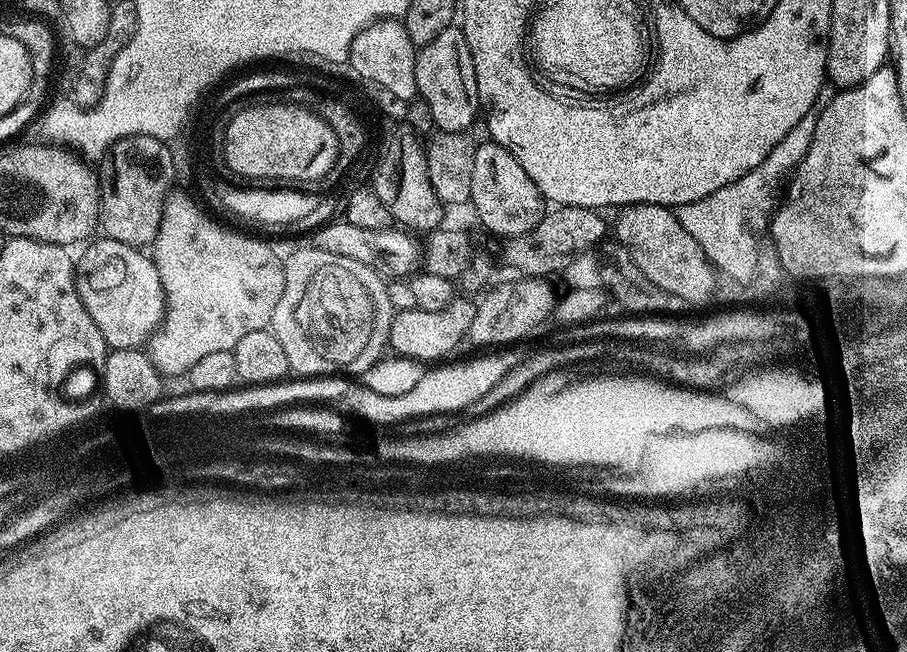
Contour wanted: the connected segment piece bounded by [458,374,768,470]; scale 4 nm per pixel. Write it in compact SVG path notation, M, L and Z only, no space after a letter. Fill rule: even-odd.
M640 374L622 375L626 376L575 381L568 392L561 393L560 396L538 398L538 390L531 390L528 387L512 401L510 420L508 420L508 405L504 404L497 408L496 416L491 413L491 418L481 420L480 424L468 426L464 430L464 435L458 440L458 450L463 455L488 451L518 452L518 454L532 454L536 458L577 463L582 468L610 466L609 469L616 470L639 461L647 440L654 435L688 431L694 436L708 434L712 429L754 430L761 434L767 431L767 425L758 421L753 412L742 409L740 405L729 403L723 393L714 394L718 392L675 386L668 382L660 384L656 380L646 378L650 376Z

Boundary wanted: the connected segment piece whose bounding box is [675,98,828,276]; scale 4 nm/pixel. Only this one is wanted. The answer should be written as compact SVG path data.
M821 98L806 110L802 117L802 125L808 126L803 129L804 137L800 140L800 149L796 152L796 132L786 134L774 150L754 170L742 174L734 182L722 186L722 190L714 190L714 194L706 194L706 198L698 198L698 202L686 202L675 209L678 222L709 254L718 256L722 267L732 272L735 276L745 276L755 257L753 233L765 230L770 226L770 217L774 212L772 199L776 196L776 186L780 178L795 169L804 160L804 153L810 150L810 142L814 138L814 130L811 125L816 123L817 118L826 110L828 100Z

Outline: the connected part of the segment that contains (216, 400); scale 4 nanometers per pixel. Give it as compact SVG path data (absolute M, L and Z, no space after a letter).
M514 346L498 348L486 356L478 356L470 360L462 360L454 364L446 362L429 367L423 374L421 380L411 388L411 390L398 395L379 394L366 387L359 381L349 380L343 375L290 378L283 381L276 381L272 384L245 385L226 391L200 391L185 392L177 400L167 400L161 398L155 401L148 409L149 415L153 417L160 412L182 412L192 409L239 409L246 413L254 410L264 410L268 412L279 407L287 407L293 404L328 404L340 401L343 392L340 388L348 387L348 392L352 392L352 408L355 417L376 424L388 424L388 426L418 416L428 414L454 414L456 410L466 410L480 397L484 396L495 382L502 378L502 375L516 366L520 361L521 351Z

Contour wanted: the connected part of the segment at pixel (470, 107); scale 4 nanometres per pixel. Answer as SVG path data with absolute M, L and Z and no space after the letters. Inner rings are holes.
M463 27L442 30L434 42L417 51L414 78L419 99L430 108L432 123L442 132L468 132L476 116L481 115L478 82L474 78L474 58L466 46Z

